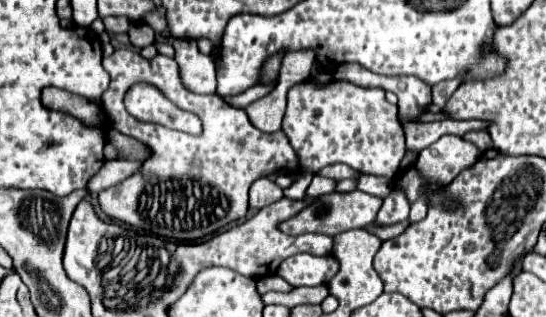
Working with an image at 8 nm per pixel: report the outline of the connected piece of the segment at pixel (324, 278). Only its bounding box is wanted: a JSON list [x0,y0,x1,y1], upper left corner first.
[276,253,340,287]

